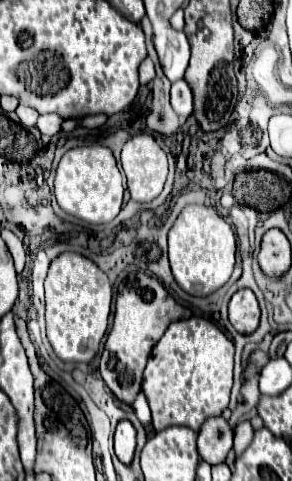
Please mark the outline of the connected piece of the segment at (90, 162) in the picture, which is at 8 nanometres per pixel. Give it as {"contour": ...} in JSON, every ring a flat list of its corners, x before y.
{"contour":[[82,146,82,148,68,150,56,168,54,196,58,200,58,206,74,218,80,218,90,224,112,222,120,212,124,186,122,186,122,174,116,166,110,148]]}

